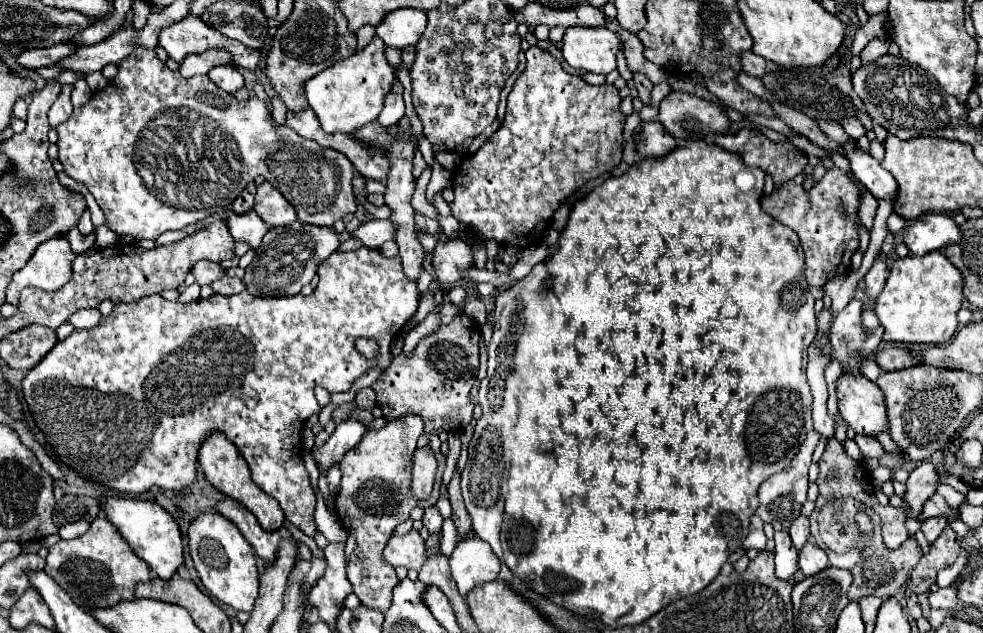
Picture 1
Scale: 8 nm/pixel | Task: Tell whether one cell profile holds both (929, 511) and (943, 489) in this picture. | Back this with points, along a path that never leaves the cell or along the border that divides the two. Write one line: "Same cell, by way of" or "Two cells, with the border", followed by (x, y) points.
Two cells, with the border (936, 493), (943, 496), (952, 509), (951, 514), (947, 517)

